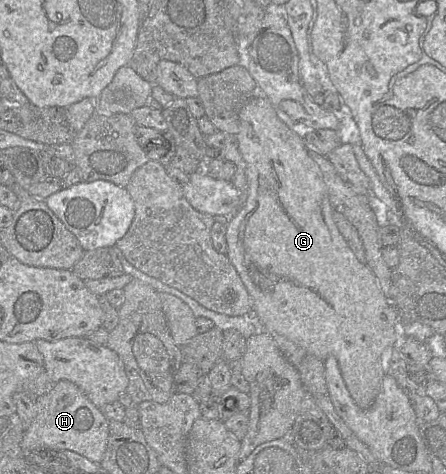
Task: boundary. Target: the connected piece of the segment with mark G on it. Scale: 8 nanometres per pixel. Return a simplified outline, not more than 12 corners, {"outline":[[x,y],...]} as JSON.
{"outline":[[239,113],[227,257],[253,314],[368,409],[402,339],[303,133]]}

